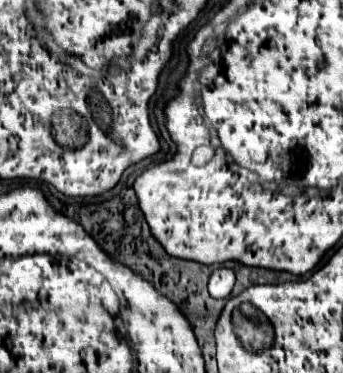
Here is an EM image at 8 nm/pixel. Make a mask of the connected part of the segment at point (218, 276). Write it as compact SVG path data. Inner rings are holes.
M222 266L222 268L214 270L212 276L210 276L210 282L208 282L210 296L214 296L214 298L228 298L232 288L234 288L234 280L236 280L236 276L234 276L232 268Z

